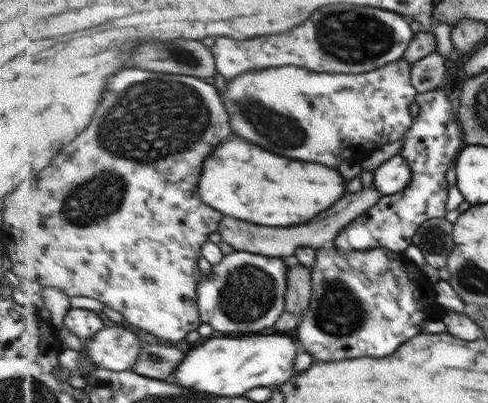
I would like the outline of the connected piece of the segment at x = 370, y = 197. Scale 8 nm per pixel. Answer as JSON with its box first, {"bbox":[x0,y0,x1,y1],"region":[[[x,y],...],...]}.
{"bbox":[219,187,383,259],"region":[[[375,187],[362,188],[358,192],[345,194],[341,201],[337,201],[329,211],[321,213],[319,217],[315,217],[311,223],[307,225],[297,225],[297,227],[265,227],[265,225],[255,225],[255,223],[247,223],[241,219],[233,219],[227,217],[223,219],[223,227],[219,229],[219,233],[229,245],[233,245],[239,251],[259,251],[259,255],[271,257],[279,256],[280,258],[289,259],[287,255],[294,257],[294,252],[299,247],[317,247],[323,248],[333,243],[339,232],[355,218],[363,215],[371,206],[377,205],[383,194]]]}

